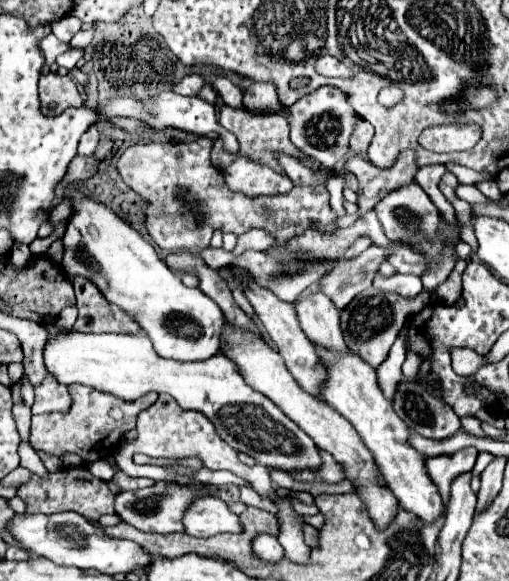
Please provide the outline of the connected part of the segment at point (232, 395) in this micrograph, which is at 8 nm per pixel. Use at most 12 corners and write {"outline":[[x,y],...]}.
{"outline":[[48,336],[62,384],[170,394],[258,464],[316,468],[316,444],[222,354],[178,362],[148,336]]}

